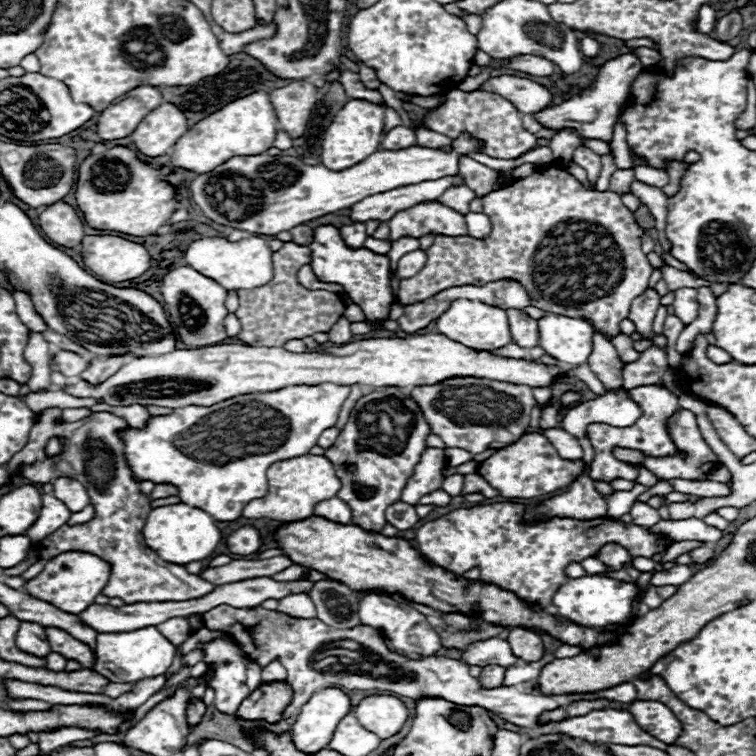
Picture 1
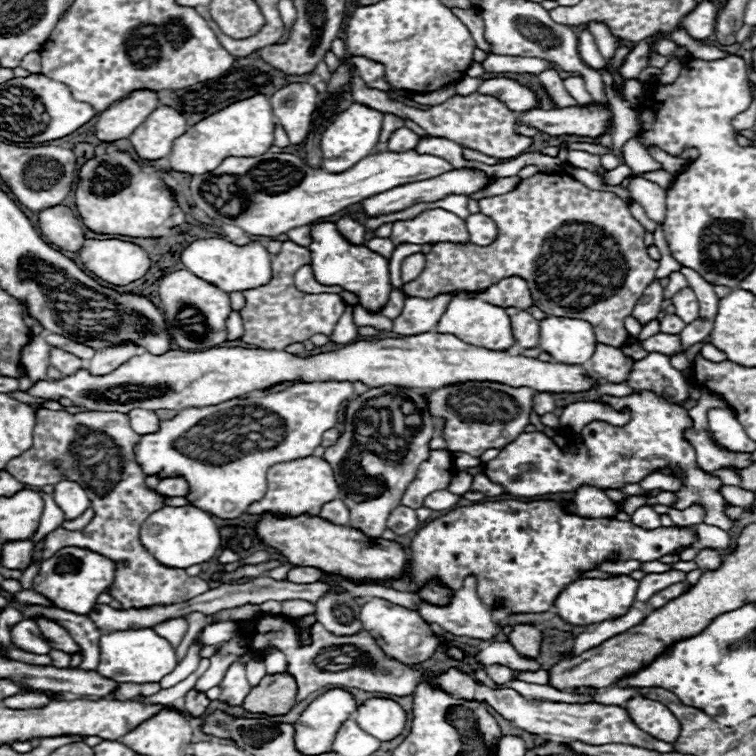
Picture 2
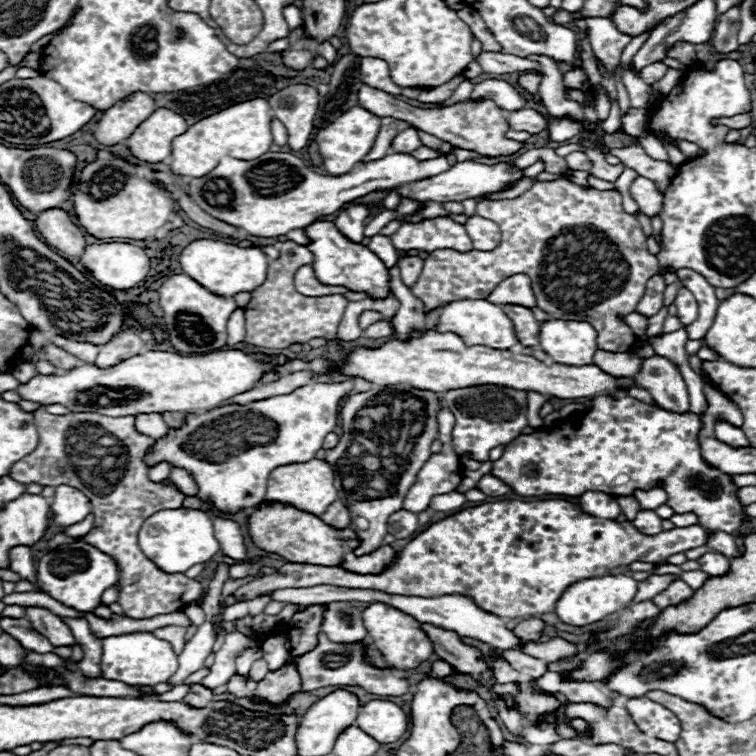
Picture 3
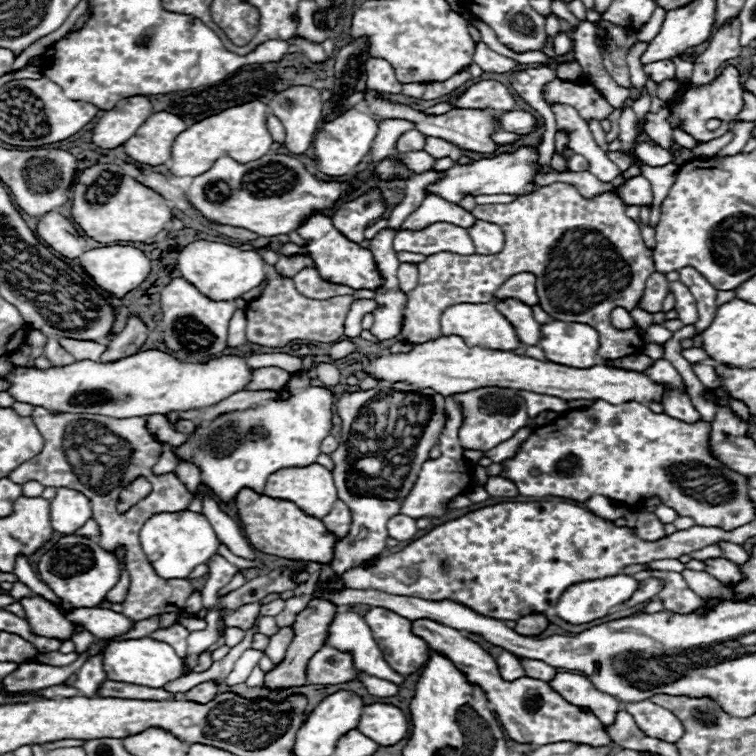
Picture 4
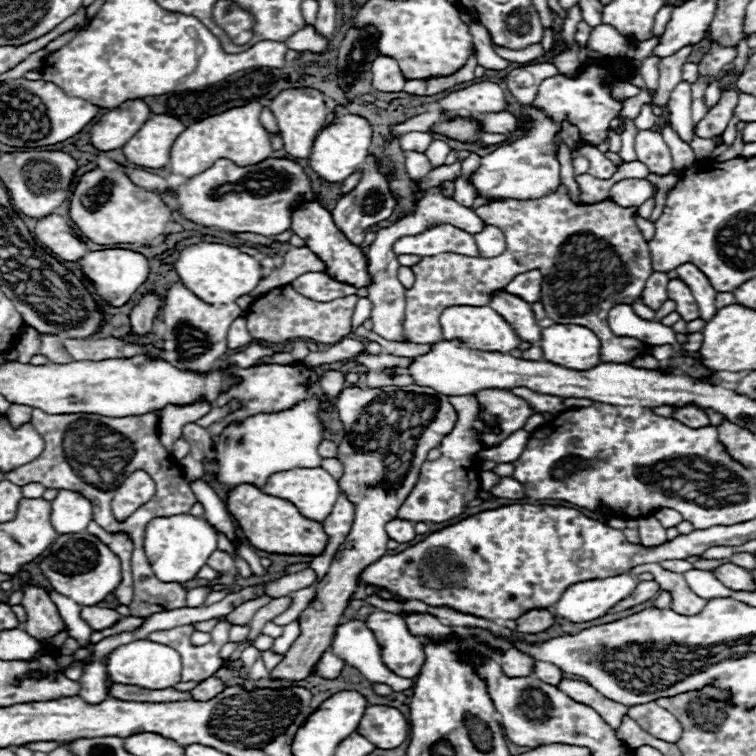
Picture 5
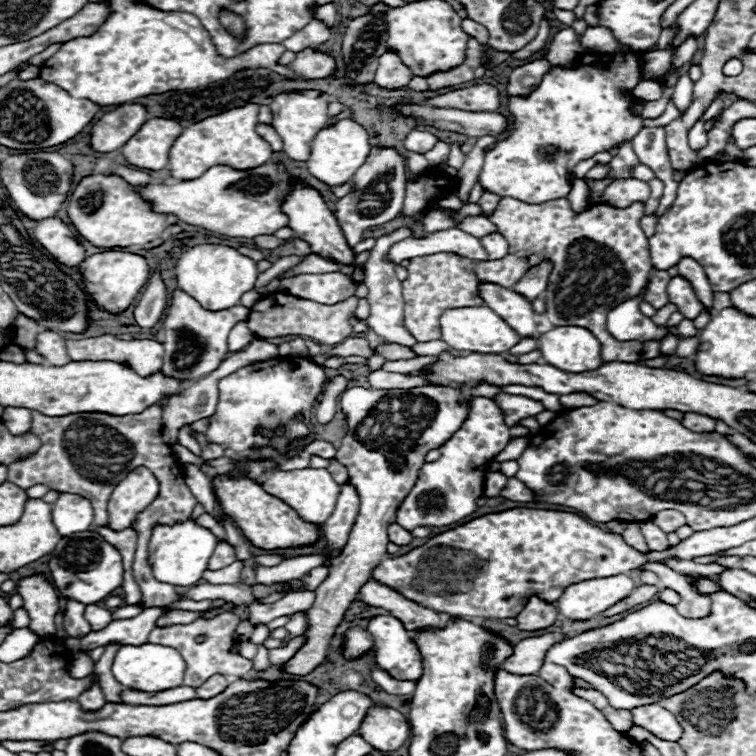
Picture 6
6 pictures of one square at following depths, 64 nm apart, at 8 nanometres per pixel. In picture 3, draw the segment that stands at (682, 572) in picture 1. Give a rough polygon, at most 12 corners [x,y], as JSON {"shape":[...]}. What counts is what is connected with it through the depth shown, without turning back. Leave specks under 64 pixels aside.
{"shape":[[672,574],[648,576],[638,582],[636,602],[652,600],[674,580]]}

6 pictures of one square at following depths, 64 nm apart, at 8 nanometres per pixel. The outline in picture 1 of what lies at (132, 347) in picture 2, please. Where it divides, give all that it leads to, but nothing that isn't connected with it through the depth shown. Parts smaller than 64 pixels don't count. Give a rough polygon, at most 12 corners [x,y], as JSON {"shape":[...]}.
{"shape":[[132,356],[92,358],[80,374],[84,380],[98,384],[118,372]]}

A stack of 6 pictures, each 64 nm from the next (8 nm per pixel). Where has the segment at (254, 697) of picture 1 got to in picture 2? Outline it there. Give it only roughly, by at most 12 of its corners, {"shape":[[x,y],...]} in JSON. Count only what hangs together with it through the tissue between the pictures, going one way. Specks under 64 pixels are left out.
{"shape":[[288,672],[264,676],[244,700],[250,712],[286,714],[296,702]]}

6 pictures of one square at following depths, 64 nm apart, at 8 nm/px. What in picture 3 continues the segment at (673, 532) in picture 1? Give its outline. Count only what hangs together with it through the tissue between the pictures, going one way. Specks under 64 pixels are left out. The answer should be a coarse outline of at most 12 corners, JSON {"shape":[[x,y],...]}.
{"shape":[[714,532],[708,540],[712,550],[726,558],[738,558],[742,552],[726,532]]}

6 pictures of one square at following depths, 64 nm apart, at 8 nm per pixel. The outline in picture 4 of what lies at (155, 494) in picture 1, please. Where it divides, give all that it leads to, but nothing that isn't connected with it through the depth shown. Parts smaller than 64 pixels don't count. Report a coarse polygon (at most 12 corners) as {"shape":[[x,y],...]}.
{"shape":[[182,460],[174,472],[196,492],[200,486],[200,468]]}

